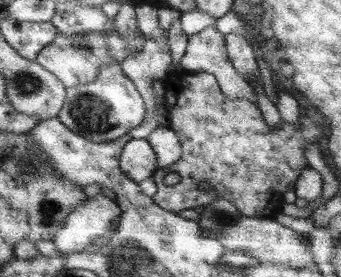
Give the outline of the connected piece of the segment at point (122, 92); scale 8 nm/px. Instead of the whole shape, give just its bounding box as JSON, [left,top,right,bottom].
[56,62,146,143]

